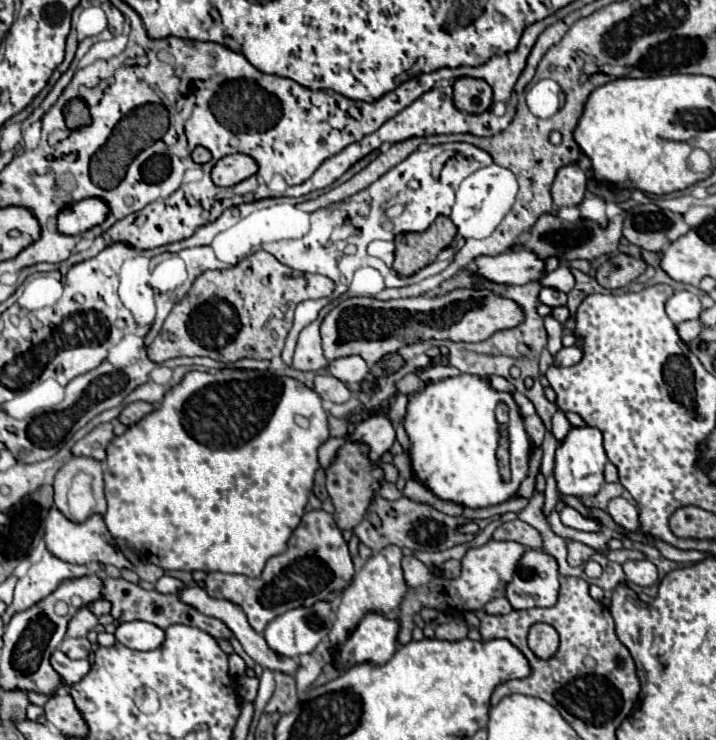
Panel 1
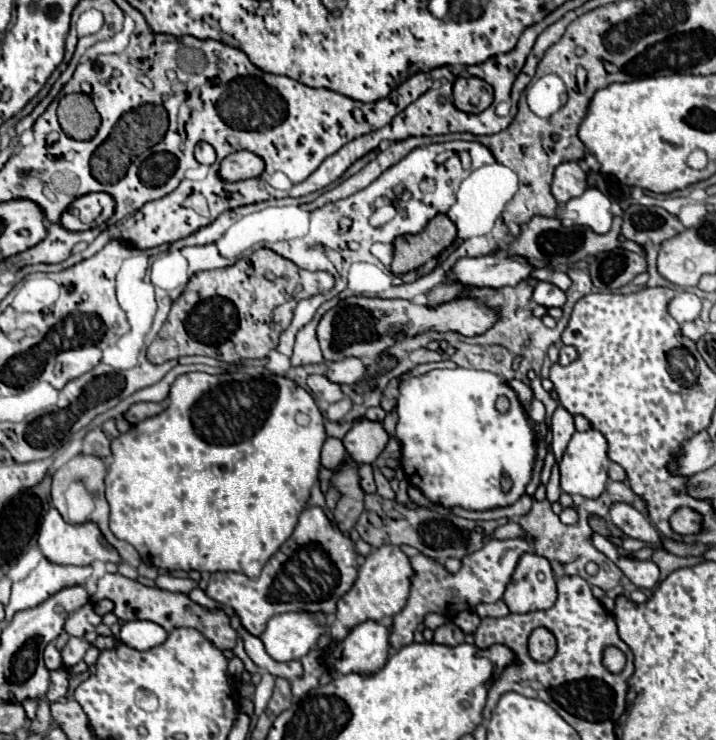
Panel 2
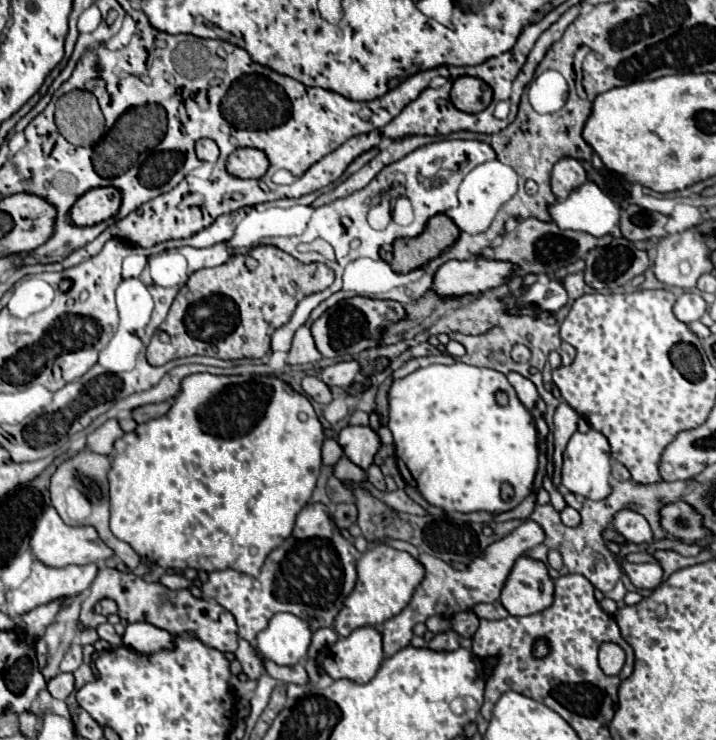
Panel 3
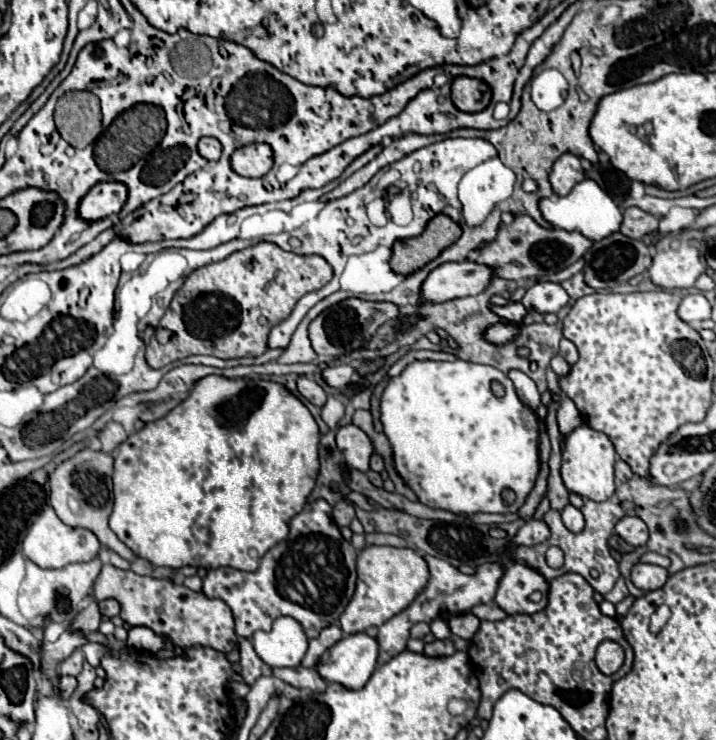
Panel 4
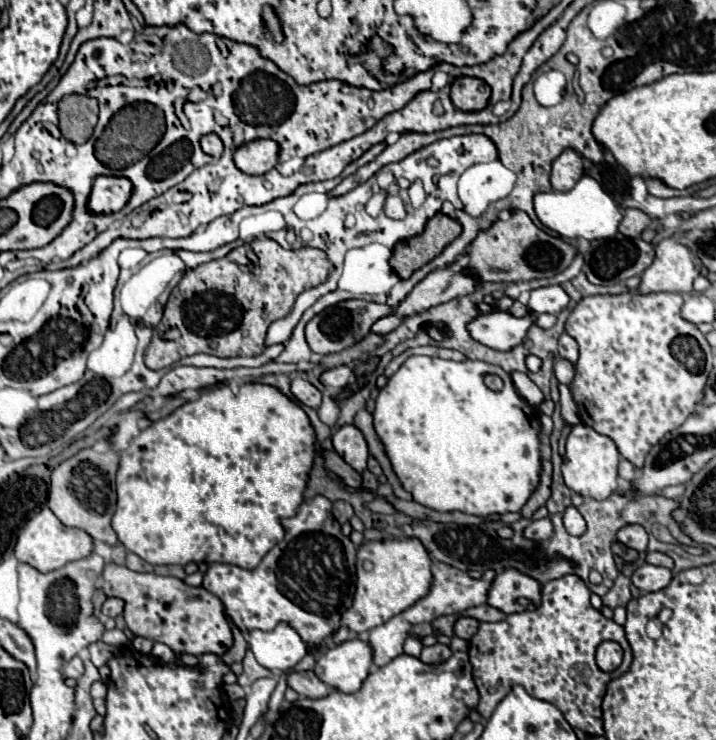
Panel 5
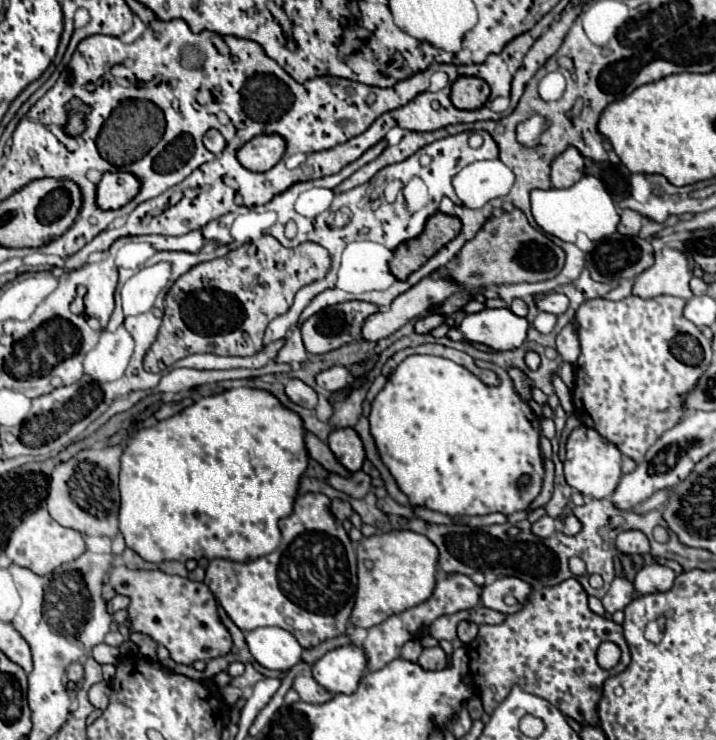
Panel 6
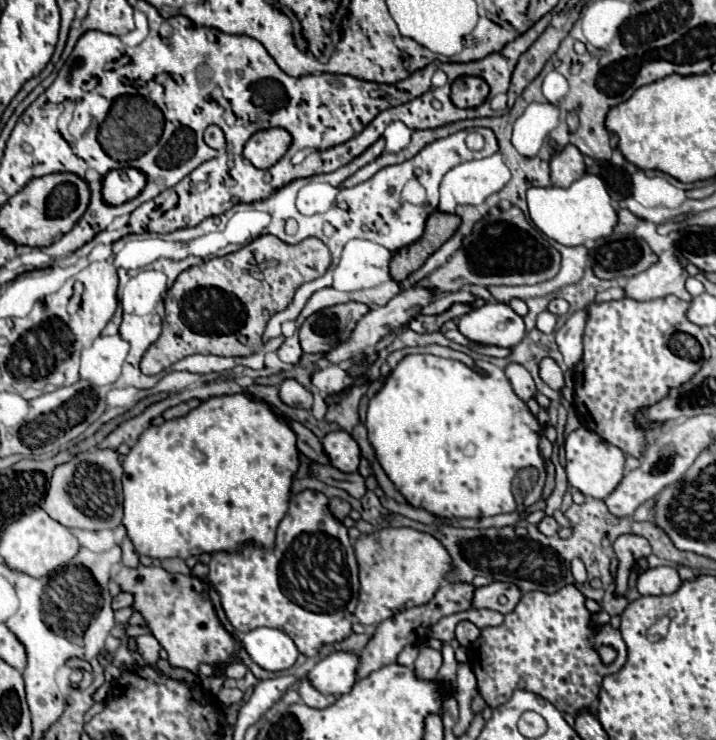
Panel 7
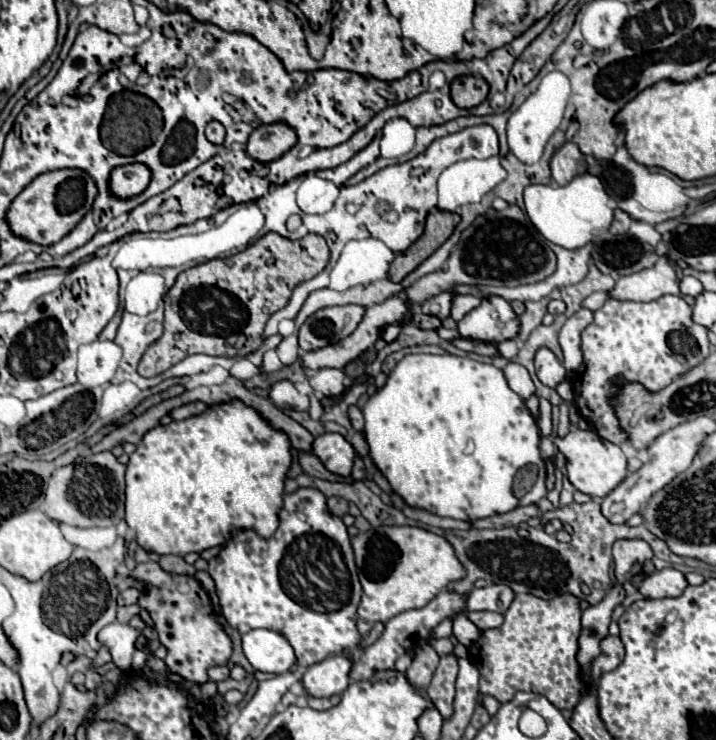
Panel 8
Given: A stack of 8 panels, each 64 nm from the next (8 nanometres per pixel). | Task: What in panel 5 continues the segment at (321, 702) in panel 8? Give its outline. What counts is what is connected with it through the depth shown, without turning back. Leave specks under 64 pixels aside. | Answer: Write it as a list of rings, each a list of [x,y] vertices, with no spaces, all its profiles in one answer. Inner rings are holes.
[[[290,672],[288,674],[288,686],[294,688],[298,694],[304,694],[308,698],[322,698],[330,692],[330,688],[312,672]]]

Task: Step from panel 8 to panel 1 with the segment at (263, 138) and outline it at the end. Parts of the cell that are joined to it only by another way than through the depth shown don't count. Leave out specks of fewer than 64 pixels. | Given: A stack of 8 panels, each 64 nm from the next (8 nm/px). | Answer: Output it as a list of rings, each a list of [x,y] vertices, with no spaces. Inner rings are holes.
[[[230,154],[230,156],[224,156],[222,160],[218,160],[216,166],[212,168],[212,182],[222,188],[236,186],[238,182],[256,174],[256,170],[258,170],[258,166],[250,156]]]

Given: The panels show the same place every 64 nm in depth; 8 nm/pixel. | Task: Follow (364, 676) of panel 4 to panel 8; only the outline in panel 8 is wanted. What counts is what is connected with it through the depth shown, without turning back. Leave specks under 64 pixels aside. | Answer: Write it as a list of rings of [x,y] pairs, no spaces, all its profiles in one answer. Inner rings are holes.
[[[336,654],[336,656],[324,658],[322,662],[308,666],[302,678],[304,690],[318,698],[340,694],[350,684],[350,670],[352,670],[352,660],[348,656]]]

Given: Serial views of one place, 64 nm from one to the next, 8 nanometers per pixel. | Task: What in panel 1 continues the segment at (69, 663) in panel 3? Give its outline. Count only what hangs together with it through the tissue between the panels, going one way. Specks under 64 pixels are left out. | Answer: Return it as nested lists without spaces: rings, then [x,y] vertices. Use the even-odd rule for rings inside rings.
[[[64,638],[64,642],[60,644],[60,650],[72,658],[72,660],[78,660],[78,658],[88,658],[88,652],[90,652],[90,642],[86,638]]]

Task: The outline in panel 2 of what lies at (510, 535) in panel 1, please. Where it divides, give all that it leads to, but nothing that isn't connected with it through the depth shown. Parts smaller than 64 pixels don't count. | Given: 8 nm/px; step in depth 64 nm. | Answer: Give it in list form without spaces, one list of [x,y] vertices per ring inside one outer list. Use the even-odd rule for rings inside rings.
[[[508,522],[508,524],[504,524],[504,526],[498,526],[496,528],[496,532],[494,532],[494,538],[498,538],[498,540],[506,540],[506,538],[526,538],[528,534],[526,534],[526,530],[518,524],[518,522]]]

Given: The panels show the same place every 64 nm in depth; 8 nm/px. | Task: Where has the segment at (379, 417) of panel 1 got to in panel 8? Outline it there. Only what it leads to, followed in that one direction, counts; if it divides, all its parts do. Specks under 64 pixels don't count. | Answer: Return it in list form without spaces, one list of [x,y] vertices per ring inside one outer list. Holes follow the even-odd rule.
[[[322,434],[314,440],[312,452],[324,462],[324,466],[340,476],[350,476],[356,450],[342,434]]]

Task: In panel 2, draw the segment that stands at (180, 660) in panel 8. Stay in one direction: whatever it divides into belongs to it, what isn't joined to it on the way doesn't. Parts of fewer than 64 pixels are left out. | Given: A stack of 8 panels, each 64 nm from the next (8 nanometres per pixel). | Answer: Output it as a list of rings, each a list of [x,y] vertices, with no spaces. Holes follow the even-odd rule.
[[[106,574],[98,580],[96,584],[96,594],[92,594],[92,602],[108,598],[114,602],[114,614],[122,620],[150,620],[156,622],[158,626],[162,626],[164,630],[172,630],[178,626],[188,626],[188,628],[196,628],[198,632],[202,632],[214,646],[218,646],[220,650],[232,650],[236,644],[238,634],[234,632],[234,628],[230,626],[228,614],[224,610],[218,612],[208,612],[206,608],[194,604],[186,594],[174,594],[174,592],[166,592],[160,588],[148,588],[136,580],[124,578],[122,574]]]

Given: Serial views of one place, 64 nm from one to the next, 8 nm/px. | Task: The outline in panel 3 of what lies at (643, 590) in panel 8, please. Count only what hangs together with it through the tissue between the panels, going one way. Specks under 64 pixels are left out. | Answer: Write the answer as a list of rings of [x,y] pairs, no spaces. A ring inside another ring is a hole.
[[[614,556],[614,560],[620,564],[620,568],[628,574],[628,578],[638,590],[654,590],[662,582],[662,568],[656,562],[630,564],[620,556]]]

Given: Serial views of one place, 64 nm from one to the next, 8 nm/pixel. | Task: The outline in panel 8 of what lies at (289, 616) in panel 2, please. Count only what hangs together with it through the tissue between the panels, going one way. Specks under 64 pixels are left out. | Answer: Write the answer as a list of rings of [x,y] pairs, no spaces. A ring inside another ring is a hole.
[[[250,630],[242,636],[242,648],[254,670],[268,674],[284,674],[296,664],[290,642],[274,630]]]

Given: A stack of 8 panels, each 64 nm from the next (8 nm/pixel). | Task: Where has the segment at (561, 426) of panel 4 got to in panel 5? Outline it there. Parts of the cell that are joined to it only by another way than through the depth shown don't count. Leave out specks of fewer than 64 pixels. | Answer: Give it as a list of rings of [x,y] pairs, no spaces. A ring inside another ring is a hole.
[[[560,384],[560,406],[562,406],[562,412],[560,414],[562,414],[564,424],[568,424],[568,426],[580,424],[578,408],[576,408],[576,404],[572,400],[572,394],[570,394],[568,386],[564,386],[564,384]]]

